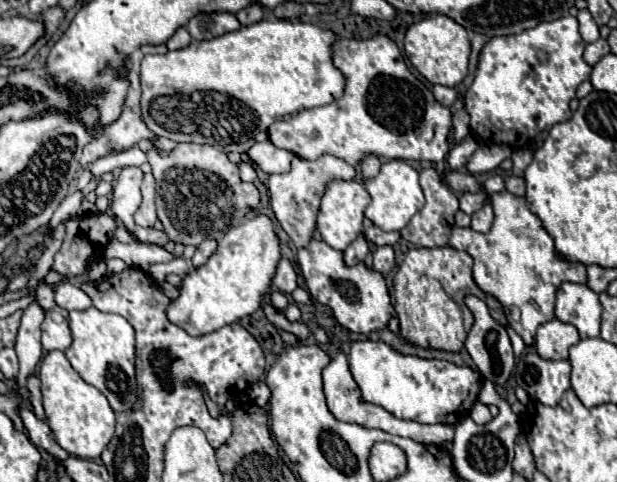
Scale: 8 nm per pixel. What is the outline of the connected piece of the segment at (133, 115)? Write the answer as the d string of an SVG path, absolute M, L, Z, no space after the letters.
M127 60L127 74L129 74L131 86L129 86L129 92L127 92L123 114L121 114L119 120L109 124L97 136L97 140L93 140L91 144L85 146L83 160L81 160L83 166L95 162L97 158L101 158L101 156L105 156L105 154L109 154L113 150L123 152L123 150L135 146L143 138L147 138L147 140L155 140L157 138L157 136L153 136L153 132L149 132L149 128L145 128L145 124L141 120L139 72L137 72L137 68L133 68L131 60Z

